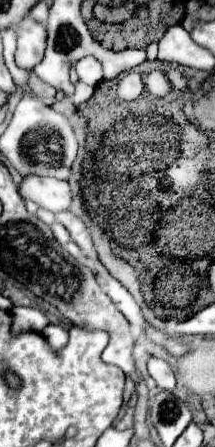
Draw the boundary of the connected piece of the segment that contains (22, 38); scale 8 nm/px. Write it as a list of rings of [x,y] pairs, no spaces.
[[[28,17],[16,27],[16,35],[18,35],[16,65],[22,69],[32,69],[44,57],[46,27]]]

